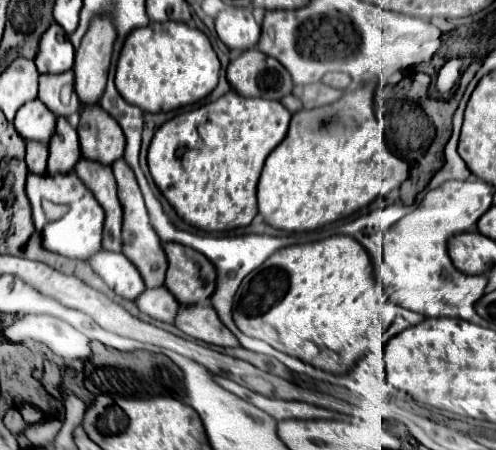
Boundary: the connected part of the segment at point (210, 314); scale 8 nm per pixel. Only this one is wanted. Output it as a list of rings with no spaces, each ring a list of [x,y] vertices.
[[[211,305],[179,307],[177,323],[183,333],[217,347],[241,347],[233,333],[221,323]]]

